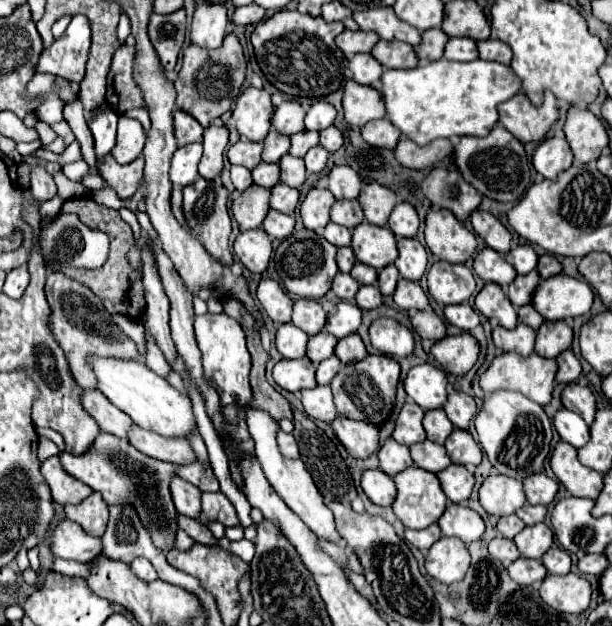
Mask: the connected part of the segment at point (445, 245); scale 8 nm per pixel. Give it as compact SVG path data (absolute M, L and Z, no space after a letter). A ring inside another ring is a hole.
M429 210L425 218L427 248L451 264L467 262L477 250L477 238L449 210Z

